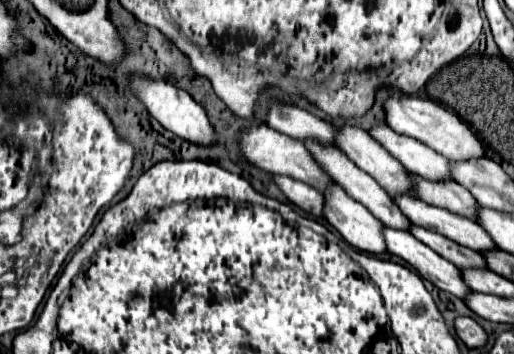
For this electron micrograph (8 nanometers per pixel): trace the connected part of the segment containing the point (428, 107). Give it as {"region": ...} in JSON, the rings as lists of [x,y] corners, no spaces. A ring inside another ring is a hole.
{"region":[[[391,94],[385,100],[385,112],[387,112],[387,124],[397,132],[411,138],[417,138],[419,142],[427,144],[429,148],[437,150],[439,154],[447,156],[449,160],[473,160],[473,158],[485,158],[485,146],[481,140],[473,134],[473,130],[453,112],[447,112],[439,104],[435,104],[429,98],[419,96],[405,96],[405,94]]]}

